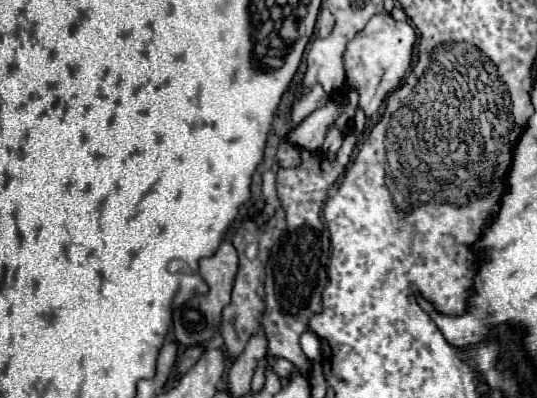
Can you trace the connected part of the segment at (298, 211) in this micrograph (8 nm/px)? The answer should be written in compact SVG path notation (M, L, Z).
M348 128L346 134L344 134L344 144L342 144L340 152L336 154L334 162L330 162L324 154L318 154L316 158L312 158L312 154L308 150L302 150L302 164L298 168L292 168L292 170L280 168L276 172L276 190L278 190L282 208L286 212L288 230L282 236L280 246L276 246L274 254L270 254L270 260L266 264L266 310L264 310L264 318L262 318L262 328L268 336L268 354L290 360L302 374L308 372L308 358L304 356L304 352L300 348L300 334L308 330L310 316L320 312L320 308L322 308L322 288L328 282L324 268L326 268L328 258L330 258L330 240L328 240L326 226L320 220L320 212L322 212L322 204L326 200L328 188L344 172L344 166L348 164L354 146L356 146L356 134L354 134L354 128Z

